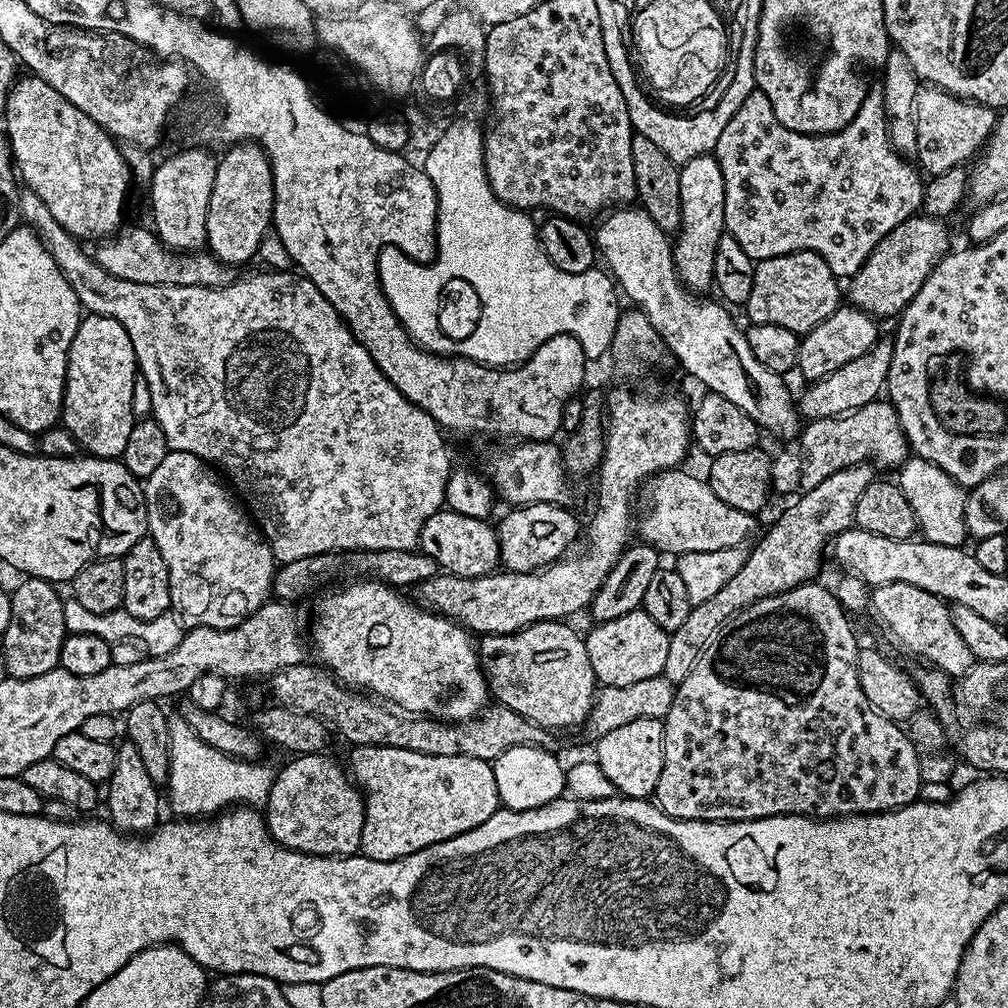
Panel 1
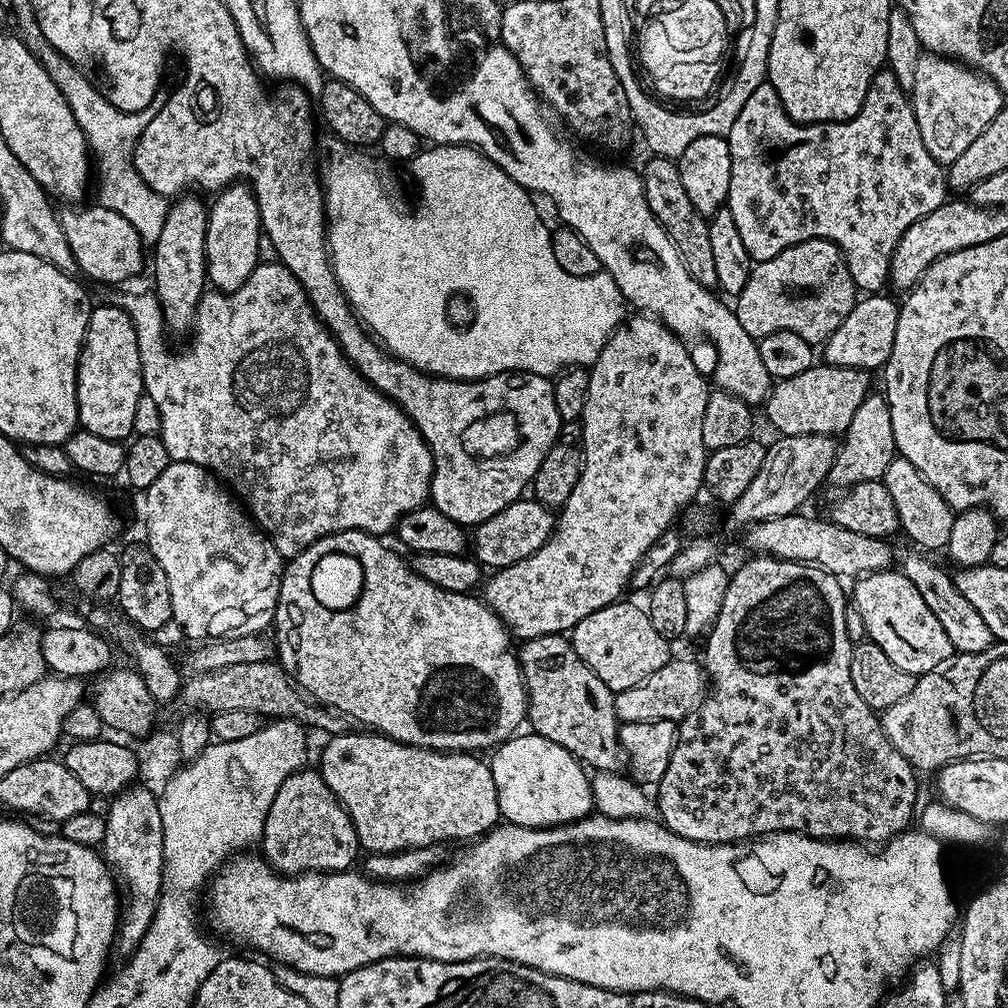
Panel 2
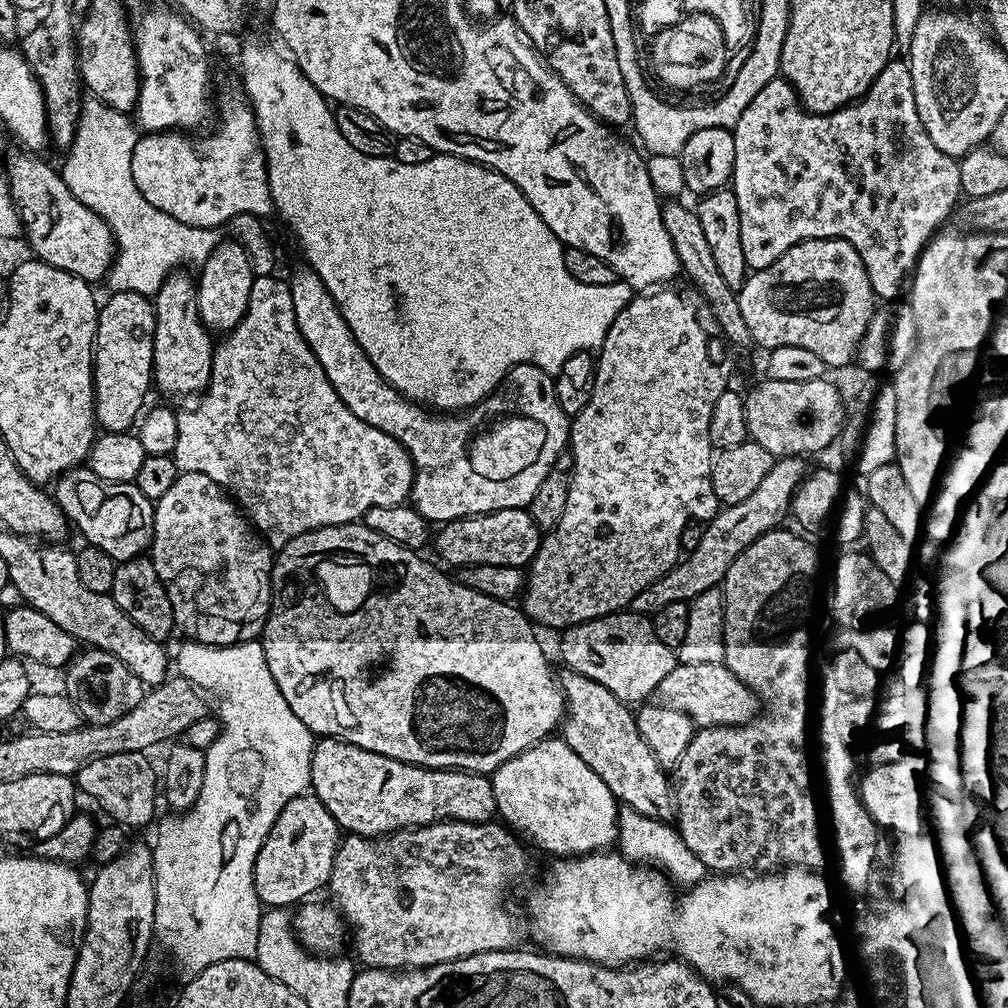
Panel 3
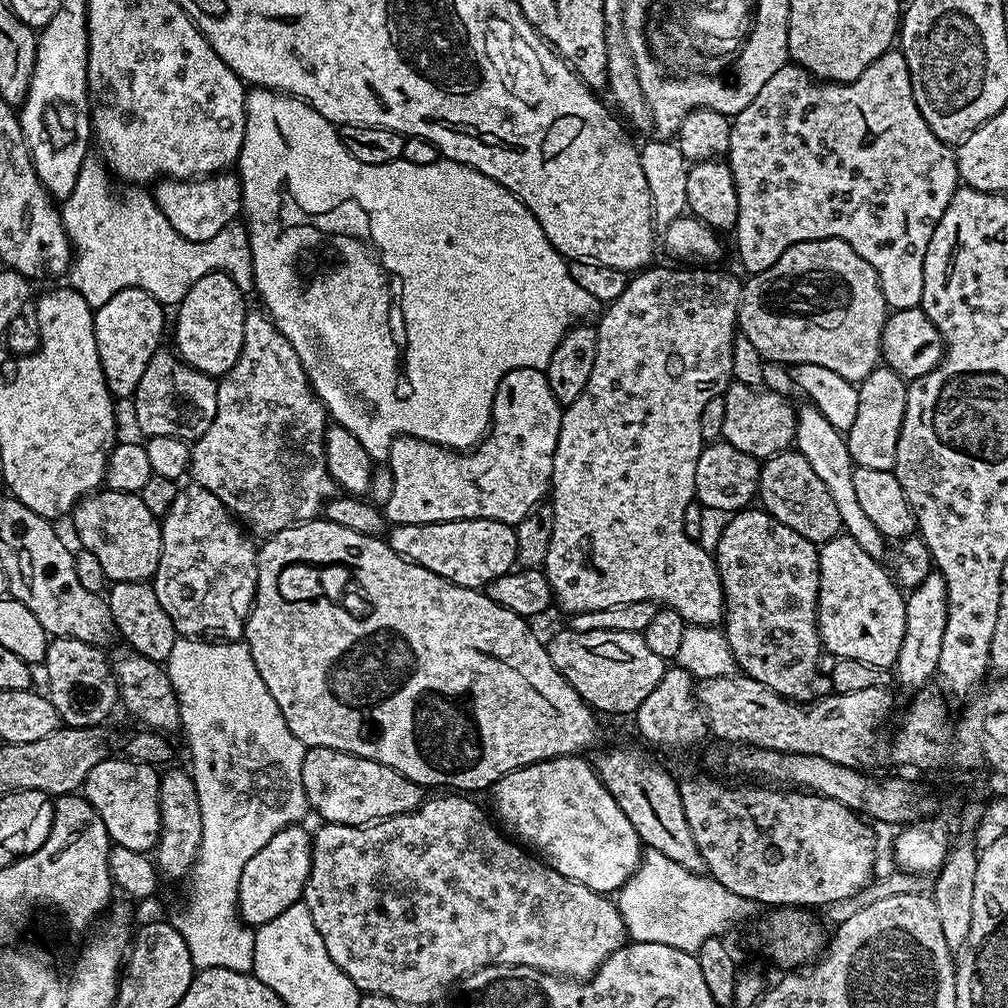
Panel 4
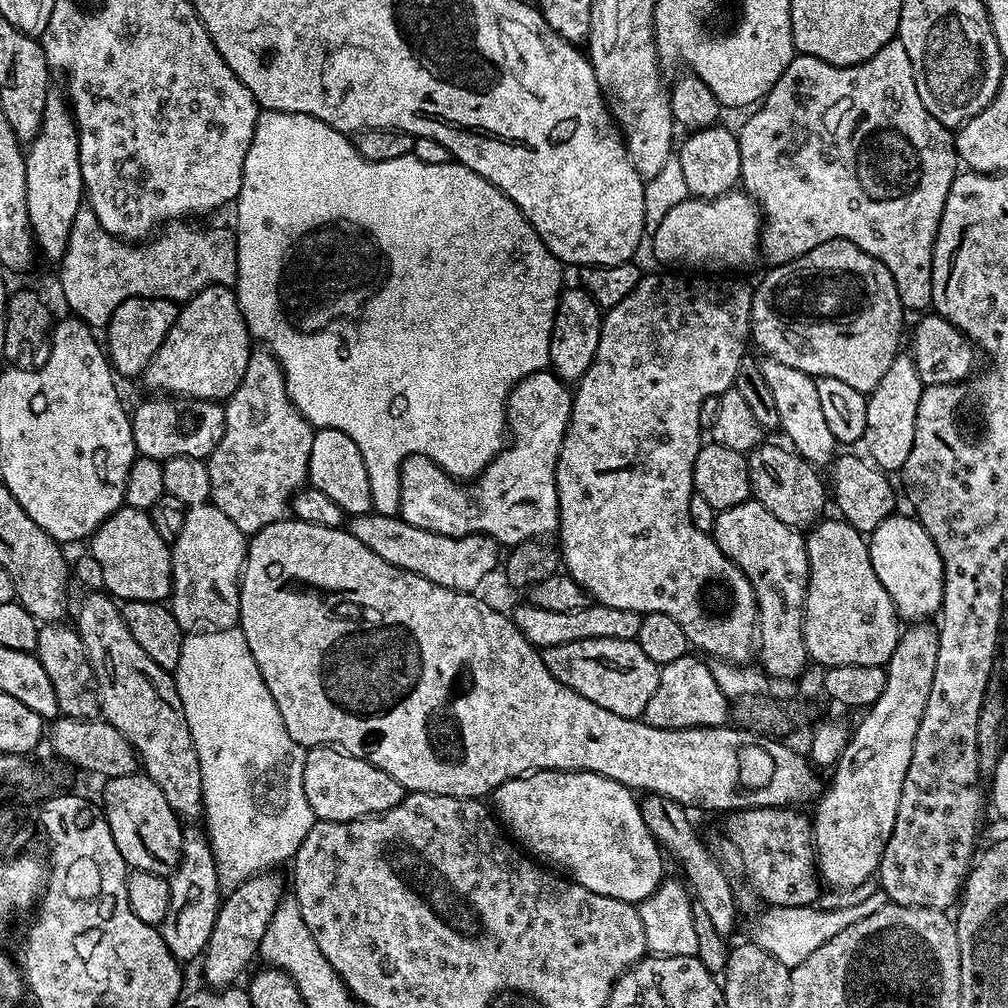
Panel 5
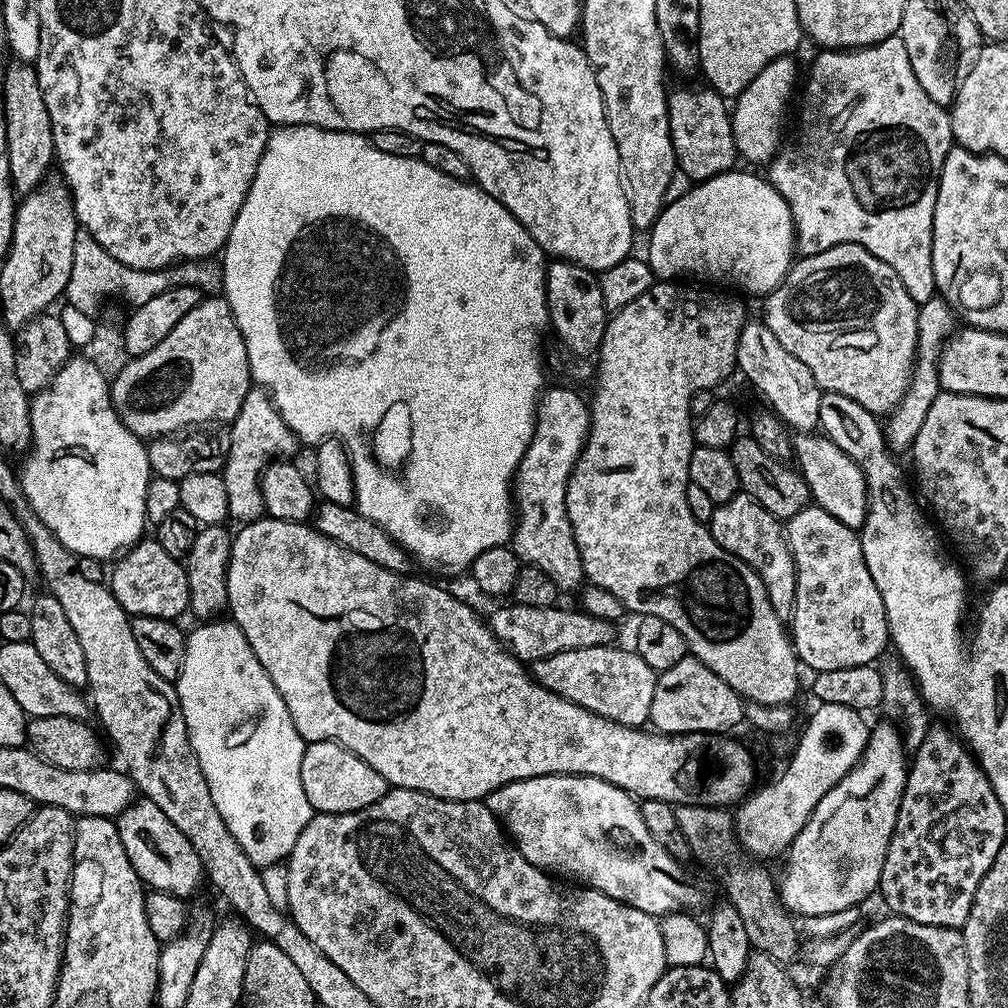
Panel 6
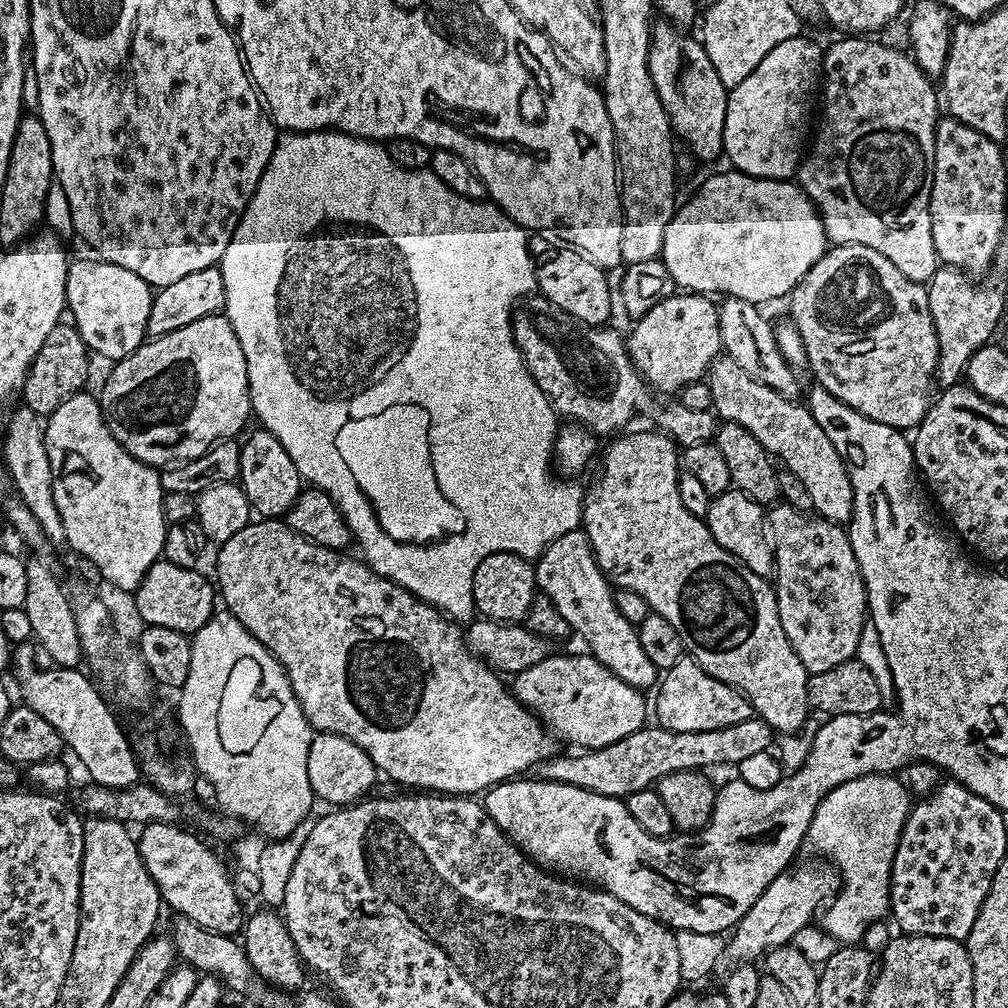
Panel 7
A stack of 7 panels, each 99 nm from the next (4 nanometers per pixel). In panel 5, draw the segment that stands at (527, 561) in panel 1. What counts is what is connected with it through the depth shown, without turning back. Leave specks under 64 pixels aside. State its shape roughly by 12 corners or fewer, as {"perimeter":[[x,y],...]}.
{"perimeter":[[375,510],[346,530],[390,566],[475,593],[496,570],[490,536],[418,530]]}

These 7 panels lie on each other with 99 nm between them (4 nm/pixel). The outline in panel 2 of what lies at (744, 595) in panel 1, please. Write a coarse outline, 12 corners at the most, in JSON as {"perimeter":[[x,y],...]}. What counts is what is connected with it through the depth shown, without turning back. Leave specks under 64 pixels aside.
{"perimeter":[[869,394],[826,477],[879,480],[897,456],[887,399]]}

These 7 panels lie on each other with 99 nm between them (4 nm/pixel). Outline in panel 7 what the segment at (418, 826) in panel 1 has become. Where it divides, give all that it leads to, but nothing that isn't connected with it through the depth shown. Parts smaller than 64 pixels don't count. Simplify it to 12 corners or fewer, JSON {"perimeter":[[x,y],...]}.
{"perimeter":[[313,735],[306,770],[328,806],[365,799],[378,777],[362,746]]}

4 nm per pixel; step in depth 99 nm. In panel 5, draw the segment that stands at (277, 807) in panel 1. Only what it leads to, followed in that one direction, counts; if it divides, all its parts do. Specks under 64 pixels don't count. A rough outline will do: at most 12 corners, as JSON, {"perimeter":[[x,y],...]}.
{"perimeter":[[269,870],[223,897],[205,985],[235,985],[286,893]]}

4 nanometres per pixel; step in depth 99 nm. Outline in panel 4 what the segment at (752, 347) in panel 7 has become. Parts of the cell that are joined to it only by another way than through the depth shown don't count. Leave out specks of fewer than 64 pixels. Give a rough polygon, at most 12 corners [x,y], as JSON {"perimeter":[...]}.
{"perimeter":[[799,405],[794,448],[826,482],[843,531],[883,561],[886,537],[858,502],[845,433]]}

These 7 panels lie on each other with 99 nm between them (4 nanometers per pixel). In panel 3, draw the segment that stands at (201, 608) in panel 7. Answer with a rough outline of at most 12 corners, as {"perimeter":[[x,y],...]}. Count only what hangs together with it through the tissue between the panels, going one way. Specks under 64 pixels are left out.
{"perimeter":[[81,466],[54,499],[117,562],[151,549],[156,510],[135,482]]}

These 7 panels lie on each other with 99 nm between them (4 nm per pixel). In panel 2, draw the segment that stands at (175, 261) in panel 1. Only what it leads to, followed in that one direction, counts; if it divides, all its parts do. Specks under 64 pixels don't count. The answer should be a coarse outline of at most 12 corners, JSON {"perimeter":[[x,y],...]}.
{"perimeter":[[99,202],[59,213],[79,271],[124,284],[146,243]]}

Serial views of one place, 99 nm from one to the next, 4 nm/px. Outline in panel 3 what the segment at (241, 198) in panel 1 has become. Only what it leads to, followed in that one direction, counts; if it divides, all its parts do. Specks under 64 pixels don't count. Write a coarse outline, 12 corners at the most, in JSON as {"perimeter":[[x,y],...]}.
{"perimeter":[[217,243],[196,280],[200,321],[227,334],[254,279],[242,244]]}

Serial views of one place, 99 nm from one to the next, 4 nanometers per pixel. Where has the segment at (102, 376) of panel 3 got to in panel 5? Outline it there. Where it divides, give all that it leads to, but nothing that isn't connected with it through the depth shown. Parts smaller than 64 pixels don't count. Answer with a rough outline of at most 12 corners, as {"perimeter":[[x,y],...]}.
{"perimeter":[[130,297],[106,325],[117,377],[139,377],[176,320],[177,301]]}

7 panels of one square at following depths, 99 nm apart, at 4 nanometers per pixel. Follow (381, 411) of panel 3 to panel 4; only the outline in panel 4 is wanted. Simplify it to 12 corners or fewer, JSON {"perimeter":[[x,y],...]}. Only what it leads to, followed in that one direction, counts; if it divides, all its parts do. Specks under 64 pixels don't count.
{"perimeter":[[538,368],[498,382],[467,454],[398,436],[389,525],[497,520],[545,499],[562,405]]}

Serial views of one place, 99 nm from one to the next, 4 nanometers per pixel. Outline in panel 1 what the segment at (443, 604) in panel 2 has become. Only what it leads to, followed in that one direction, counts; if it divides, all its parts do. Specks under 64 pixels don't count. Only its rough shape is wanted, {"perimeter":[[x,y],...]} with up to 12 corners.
{"perimeter":[[375,578],[316,608],[319,663],[405,713],[490,700],[464,625]]}

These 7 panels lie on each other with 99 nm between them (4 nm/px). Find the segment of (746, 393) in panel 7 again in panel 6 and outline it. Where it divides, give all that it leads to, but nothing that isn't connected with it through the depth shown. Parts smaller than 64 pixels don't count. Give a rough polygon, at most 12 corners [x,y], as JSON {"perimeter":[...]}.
{"perimeter":[[800,434],[794,460],[815,507],[863,528],[868,486],[829,436]]}

